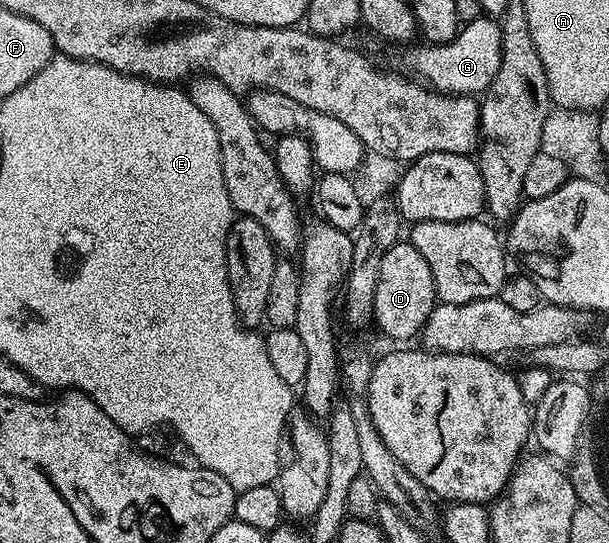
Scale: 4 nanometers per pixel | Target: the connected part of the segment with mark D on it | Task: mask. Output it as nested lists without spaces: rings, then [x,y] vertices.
[[[399,242],[384,254],[384,262],[380,262],[380,282],[376,282],[376,298],[374,299],[373,323],[390,340],[410,340],[421,333],[422,327],[428,322],[428,318],[434,313],[436,307],[436,293],[432,272],[420,250],[409,242]]]

